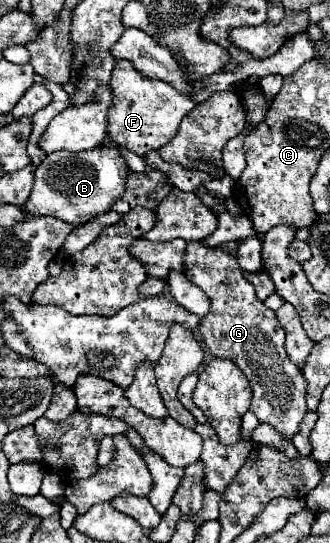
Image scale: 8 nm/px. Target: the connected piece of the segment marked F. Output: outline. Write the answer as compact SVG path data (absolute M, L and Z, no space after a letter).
M129 61L115 63L109 89L111 93L115 93L115 97L107 113L107 133L115 143L131 149L137 155L145 155L151 149L167 145L167 141L175 137L185 113L189 113L195 107L195 103L189 97L173 89L169 83L141 77Z

